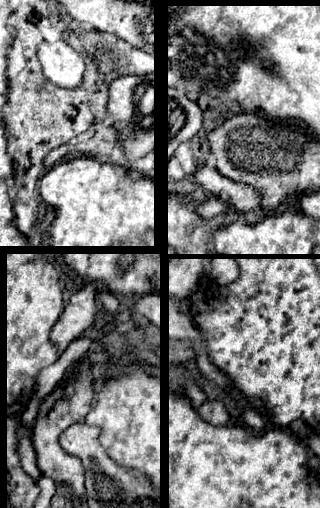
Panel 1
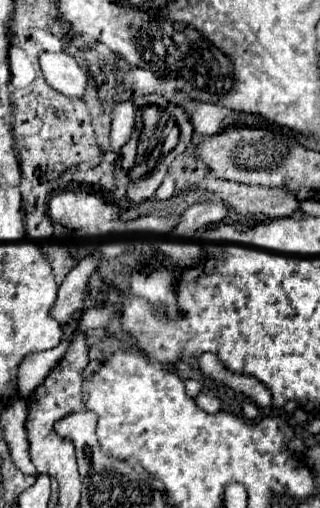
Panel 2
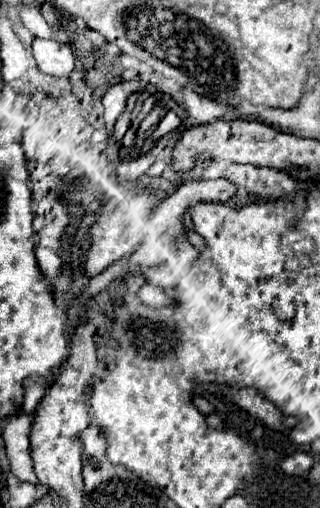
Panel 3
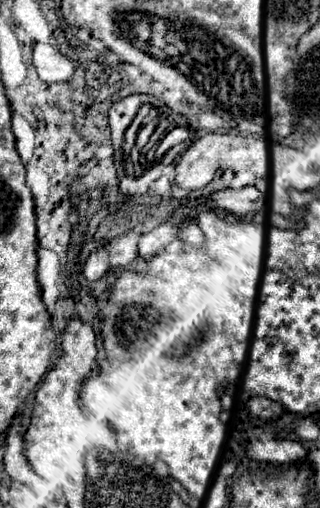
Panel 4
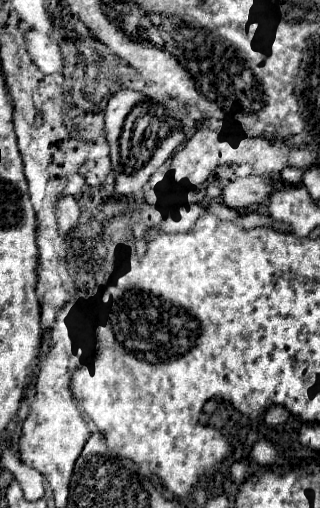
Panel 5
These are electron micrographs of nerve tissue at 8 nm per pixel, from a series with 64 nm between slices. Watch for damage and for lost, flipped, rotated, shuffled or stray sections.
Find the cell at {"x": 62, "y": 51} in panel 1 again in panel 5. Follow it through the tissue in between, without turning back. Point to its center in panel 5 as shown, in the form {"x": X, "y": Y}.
{"x": 44, "y": 50}

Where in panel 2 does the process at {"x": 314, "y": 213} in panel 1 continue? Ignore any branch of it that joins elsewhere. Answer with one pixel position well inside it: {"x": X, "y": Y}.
{"x": 308, "y": 208}

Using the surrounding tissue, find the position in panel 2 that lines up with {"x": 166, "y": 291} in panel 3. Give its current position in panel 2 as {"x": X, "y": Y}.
{"x": 160, "y": 273}

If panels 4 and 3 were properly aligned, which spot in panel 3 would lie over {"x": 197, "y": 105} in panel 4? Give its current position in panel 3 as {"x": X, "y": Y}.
{"x": 186, "y": 94}

